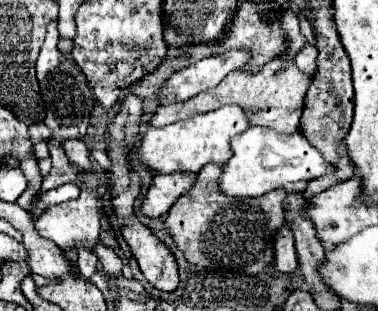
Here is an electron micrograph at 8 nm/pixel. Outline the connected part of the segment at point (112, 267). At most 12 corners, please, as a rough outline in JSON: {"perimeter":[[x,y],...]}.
{"perimeter":[[95,244],[101,270],[121,274],[121,258],[105,244]]}

